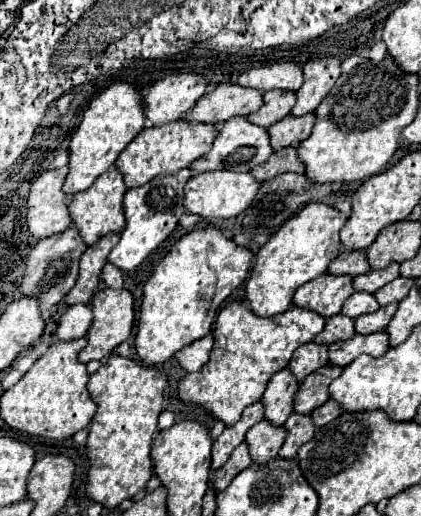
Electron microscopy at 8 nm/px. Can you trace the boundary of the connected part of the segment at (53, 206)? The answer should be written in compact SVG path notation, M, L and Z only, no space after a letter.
M68 166L46 170L38 176L28 196L28 228L36 238L46 238L64 232L72 218L66 206L66 194L62 192L62 182L66 180Z

